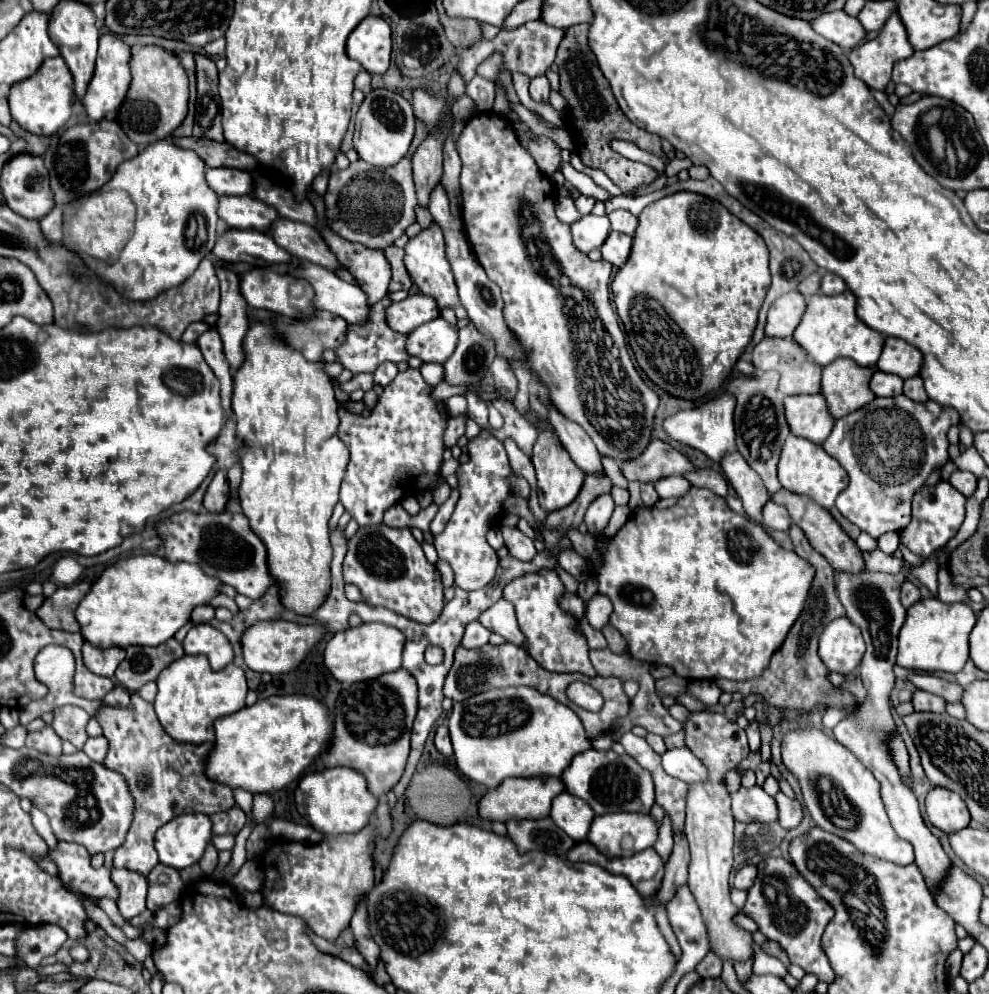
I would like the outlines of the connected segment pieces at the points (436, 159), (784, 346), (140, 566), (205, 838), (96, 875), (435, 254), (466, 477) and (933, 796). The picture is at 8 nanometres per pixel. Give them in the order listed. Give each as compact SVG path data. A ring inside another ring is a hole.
M427 136L423 144L415 150L413 162L413 180L417 186L417 200L421 208L429 206L429 198L433 188L441 182L443 166L441 166L441 140Z
M765 336L753 348L751 360L753 360L753 366L759 370L777 370L781 374L779 390L783 394L817 394L817 392L821 392L821 366L809 358L809 354L793 340L793 336L787 336L787 338Z
M137 554L115 562L93 580L75 618L81 626L83 640L95 648L159 646L189 622L195 606L217 596L219 586L219 580L203 576L203 572L189 562L171 564L157 554Z
M181 814L155 834L159 862L183 870L201 860L211 842L211 818L205 814Z
M59 844L49 856L53 856L53 862L59 866L61 880L71 888L91 898L107 896L117 900L117 888L113 888L109 868L93 868L85 848L77 848L77 844Z
M433 224L431 228L423 230L419 236L415 236L415 238L411 238L407 242L407 246L405 246L405 268L407 268L413 284L417 284L419 292L425 294L425 296L431 296L437 302L439 310L459 306L453 272L449 268L449 262L445 260L443 232L441 232L441 228L437 224Z
M481 430L473 440L467 444L469 448L469 462L457 468L457 488L461 498L455 506L451 520L447 522L445 530L435 536L433 544L441 560L447 560L455 572L455 584L463 590L479 590L487 586L497 570L499 558L495 550L487 544L485 534L503 516L503 504L511 494L509 476L511 466L503 444L489 432Z
M933 786L929 790L925 798L925 812L929 822L947 834L967 828L971 820L969 810L961 800L961 796L941 786Z

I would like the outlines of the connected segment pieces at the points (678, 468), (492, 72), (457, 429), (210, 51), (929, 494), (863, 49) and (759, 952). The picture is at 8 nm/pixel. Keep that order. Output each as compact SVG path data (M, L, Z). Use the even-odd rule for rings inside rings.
M651 440L645 452L639 458L625 460L619 464L621 474L629 482L655 482L659 478L681 474L687 470L695 470L695 466L675 448L661 440Z
M491 56L489 60L485 60L483 64L480 64L477 69L477 74L481 74L481 76L487 76L489 80L492 80L496 83L496 87L499 87L497 84L497 74L501 69L501 58L499 56Z
M451 418L447 420L447 426L445 426L445 432L443 432L443 446L445 448L451 448L457 444L459 436L465 434L465 420L463 418Z
M219 38L219 40L215 40L215 42L209 42L209 44L203 48L203 52L205 52L209 58L221 56L221 54L225 52L225 38Z
M941 480L933 488L923 488L913 498L913 518L905 530L901 530L899 540L905 544L911 552L927 558L931 552L943 548L959 530L963 518L965 518L965 496L957 492L953 486L949 486L945 480Z
M893 12L873 40L849 52L849 62L855 68L855 76L869 88L885 90L891 80L893 64L911 56L913 52L915 50L907 40L907 30L899 14Z
M756 943L753 944L753 948L755 951L753 972L755 974L773 974L773 976L779 976L779 978L783 978L787 974L787 968L777 958L765 954L762 948Z

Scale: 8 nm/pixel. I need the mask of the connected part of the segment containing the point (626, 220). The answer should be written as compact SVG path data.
M615 210L615 212L607 214L607 218L611 220L611 230L615 230L615 232L623 232L623 234L629 234L629 236L635 234L637 218L635 218L631 212Z

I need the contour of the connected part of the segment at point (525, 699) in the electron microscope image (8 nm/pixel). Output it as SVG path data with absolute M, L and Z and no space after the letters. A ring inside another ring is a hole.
M529 686L497 688L497 690L471 696L465 702L455 702L447 718L447 724L451 730L457 768L461 770L463 776L487 788L497 788L509 776L521 776L521 778L561 776L561 772L569 766L575 754L591 748L591 740L585 734L585 728L577 718L577 714L573 714L569 706Z

